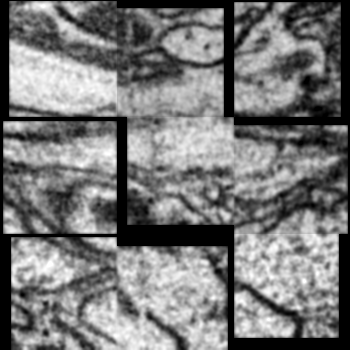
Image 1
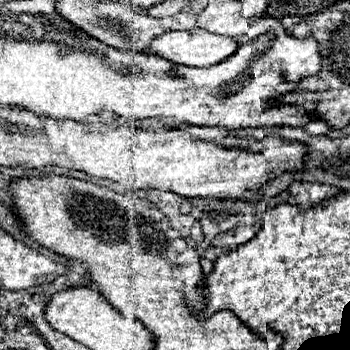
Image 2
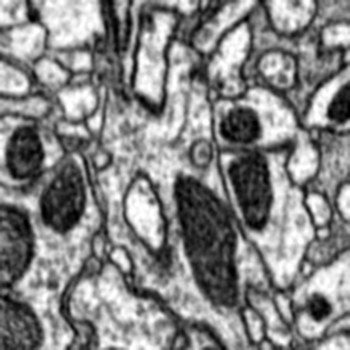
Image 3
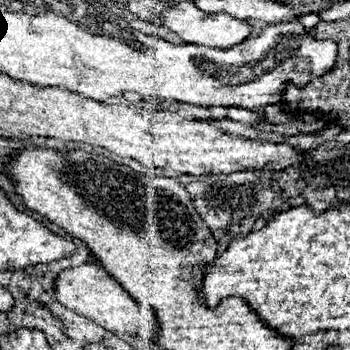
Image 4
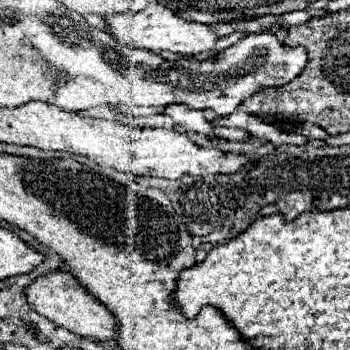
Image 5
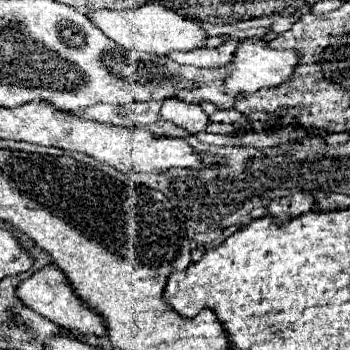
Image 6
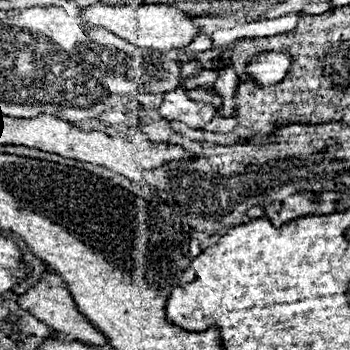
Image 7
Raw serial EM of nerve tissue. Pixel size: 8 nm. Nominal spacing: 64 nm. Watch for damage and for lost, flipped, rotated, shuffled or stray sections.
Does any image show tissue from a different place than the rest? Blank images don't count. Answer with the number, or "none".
3

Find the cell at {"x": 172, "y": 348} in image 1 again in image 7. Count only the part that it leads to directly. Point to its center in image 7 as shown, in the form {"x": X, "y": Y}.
{"x": 49, "y": 300}

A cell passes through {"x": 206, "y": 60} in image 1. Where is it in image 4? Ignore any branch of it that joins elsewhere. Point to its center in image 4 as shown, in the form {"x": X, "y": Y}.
{"x": 221, "y": 32}

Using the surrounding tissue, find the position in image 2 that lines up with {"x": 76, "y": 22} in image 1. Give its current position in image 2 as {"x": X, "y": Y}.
{"x": 63, "y": 27}

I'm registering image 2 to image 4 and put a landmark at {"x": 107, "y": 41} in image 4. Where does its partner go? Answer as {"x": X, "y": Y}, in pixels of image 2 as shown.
{"x": 84, "y": 60}

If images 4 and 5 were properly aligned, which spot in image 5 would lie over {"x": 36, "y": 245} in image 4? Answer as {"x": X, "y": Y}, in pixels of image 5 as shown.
{"x": 18, "y": 258}

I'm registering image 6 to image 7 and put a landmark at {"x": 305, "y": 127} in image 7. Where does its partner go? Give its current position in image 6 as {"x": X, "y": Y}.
{"x": 302, "y": 127}

